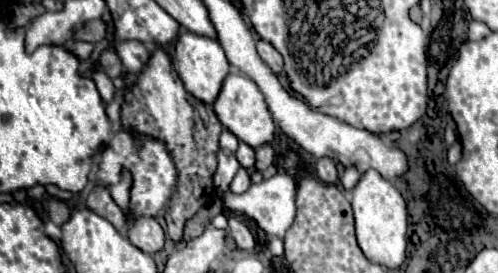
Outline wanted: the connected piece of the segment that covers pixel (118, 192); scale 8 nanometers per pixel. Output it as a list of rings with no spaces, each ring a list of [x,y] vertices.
[[[123,171],[121,175],[121,183],[117,183],[117,187],[111,187],[111,197],[115,199],[115,203],[121,207],[121,209],[127,209],[129,207],[129,187],[131,187],[131,175],[129,171]]]

